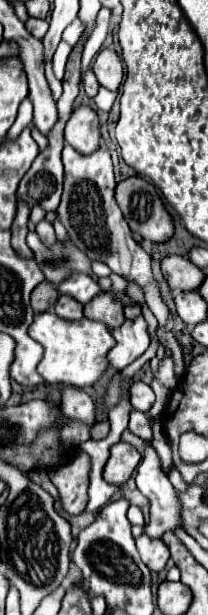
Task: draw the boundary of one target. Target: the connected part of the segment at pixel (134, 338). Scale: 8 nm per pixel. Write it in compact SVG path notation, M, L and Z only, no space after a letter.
M143 315L131 319L131 321L127 319L123 325L113 329L111 333L113 333L117 345L109 351L107 359L109 359L109 365L119 371L125 365L133 363L137 357L141 357L145 353L145 349L149 347L147 321L143 319Z

